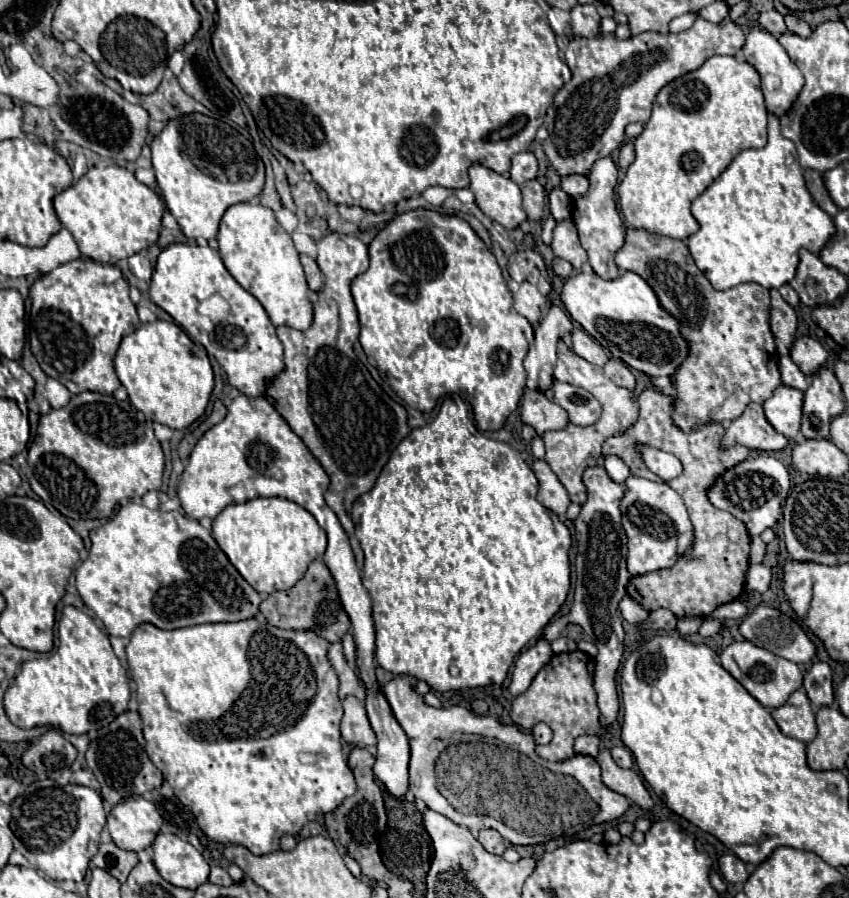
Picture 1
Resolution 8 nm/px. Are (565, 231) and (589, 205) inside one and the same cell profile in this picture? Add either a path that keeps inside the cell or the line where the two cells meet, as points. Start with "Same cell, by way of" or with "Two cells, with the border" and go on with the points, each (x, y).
Two cells, with the border (571, 218), (574, 221), (574, 224), (577, 226), (579, 241), (581, 242), (583, 249), (585, 249), (585, 251), (587, 252), (588, 265)

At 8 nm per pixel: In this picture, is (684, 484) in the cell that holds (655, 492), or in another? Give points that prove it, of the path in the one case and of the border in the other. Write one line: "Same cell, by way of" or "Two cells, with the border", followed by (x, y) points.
Two cells, with the border (652, 572), (673, 567), (677, 559), (682, 557), (688, 548), (692, 547), (694, 538), (693, 524), (689, 519), (685, 502), (668, 482)

